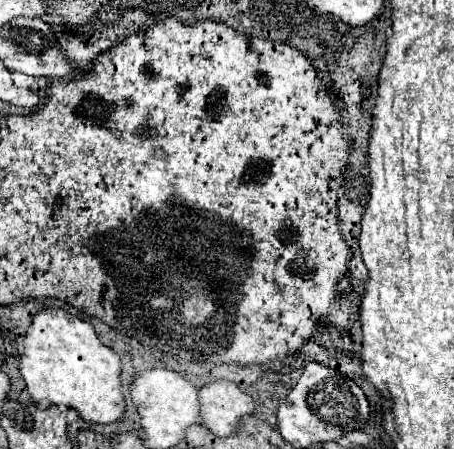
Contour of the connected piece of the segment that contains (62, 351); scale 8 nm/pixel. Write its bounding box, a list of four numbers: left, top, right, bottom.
[20,309,124,423]

